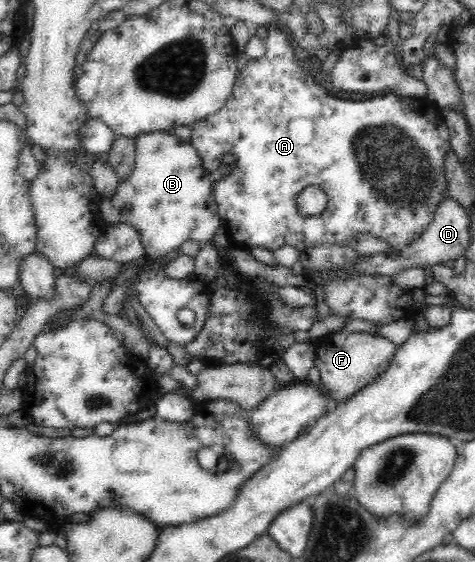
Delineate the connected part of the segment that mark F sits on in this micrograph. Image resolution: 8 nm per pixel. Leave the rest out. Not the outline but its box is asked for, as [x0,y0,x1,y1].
[313,333,395,404]

